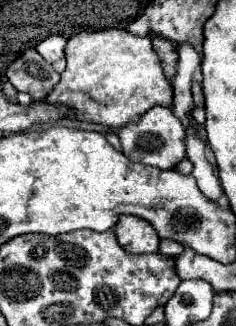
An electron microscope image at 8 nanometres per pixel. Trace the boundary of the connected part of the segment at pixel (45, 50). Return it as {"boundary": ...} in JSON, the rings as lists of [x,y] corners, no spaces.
{"boundary":[[[50,35],[48,39],[40,41],[36,51],[48,61],[48,63],[54,63],[58,59],[64,59],[64,45],[66,45],[66,39],[62,35]]]}

